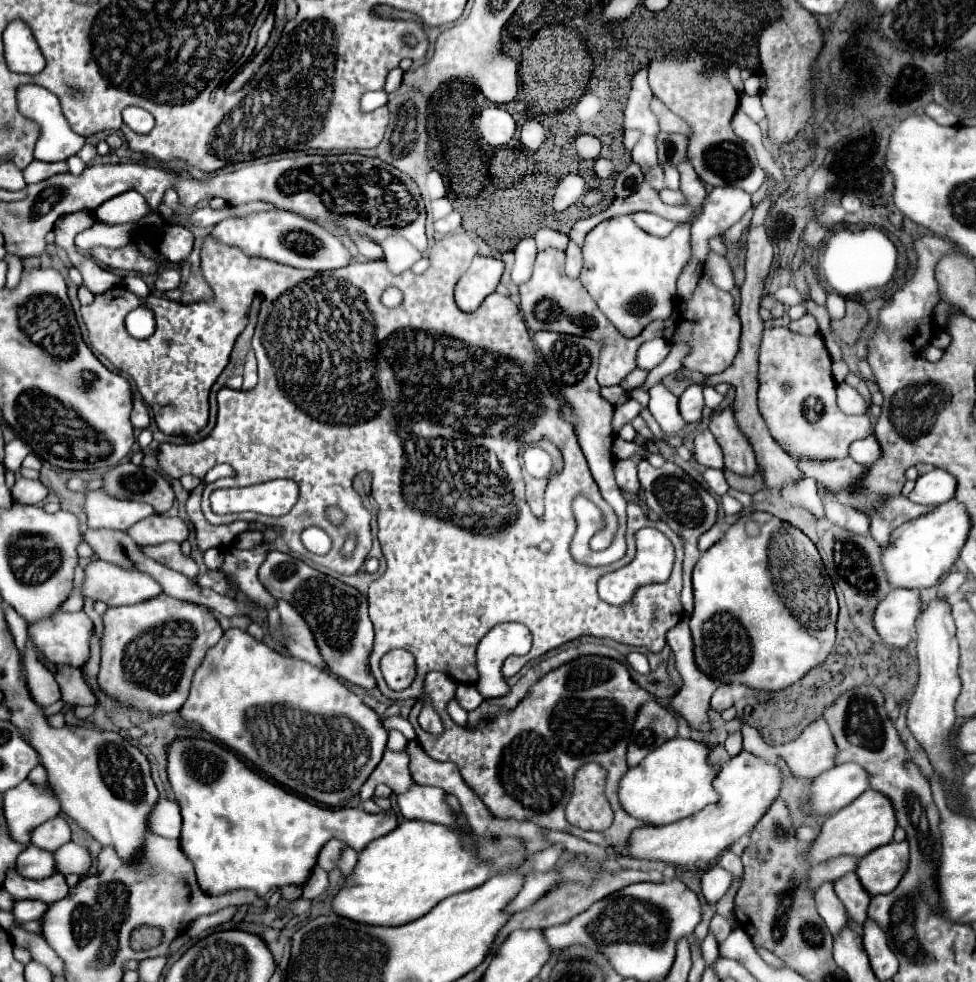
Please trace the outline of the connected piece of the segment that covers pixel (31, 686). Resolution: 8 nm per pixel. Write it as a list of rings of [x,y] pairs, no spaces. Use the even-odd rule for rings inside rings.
[[[28,638],[26,642],[26,654],[24,654],[24,666],[26,666],[26,682],[28,692],[32,700],[38,706],[48,706],[60,700],[60,688],[52,676],[50,670],[46,670],[34,656],[34,642]]]

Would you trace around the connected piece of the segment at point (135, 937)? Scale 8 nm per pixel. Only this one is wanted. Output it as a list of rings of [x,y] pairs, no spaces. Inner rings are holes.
[[[140,926],[132,932],[130,944],[134,950],[148,950],[152,946],[158,946],[162,940],[162,932],[158,928],[150,928],[150,926]]]

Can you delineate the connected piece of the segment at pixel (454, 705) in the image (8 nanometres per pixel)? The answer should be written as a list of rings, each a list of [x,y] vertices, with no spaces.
[[[452,700],[452,702],[450,702],[450,706],[448,706],[448,712],[450,712],[450,716],[452,716],[452,720],[454,720],[456,724],[460,724],[460,726],[466,726],[468,712],[466,712],[466,710],[462,710],[462,708],[458,706],[458,702],[456,702],[456,700]]]

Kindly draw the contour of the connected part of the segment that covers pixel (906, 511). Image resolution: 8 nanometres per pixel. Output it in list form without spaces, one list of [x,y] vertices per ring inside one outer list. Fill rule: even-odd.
[[[900,494],[896,498],[892,498],[892,502],[888,502],[888,506],[884,506],[884,510],[880,510],[880,514],[876,514],[876,518],[870,518],[870,534],[878,542],[880,550],[884,550],[890,542],[892,530],[896,530],[900,524],[904,524],[912,518],[918,518],[920,514],[926,514],[928,510],[932,510],[932,508],[914,504]]]

